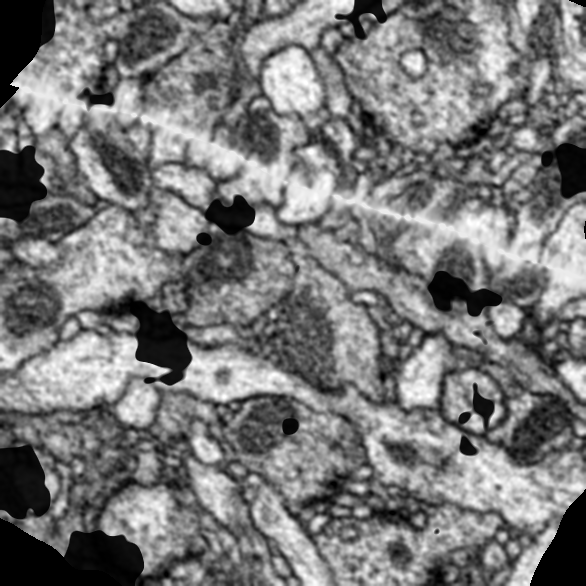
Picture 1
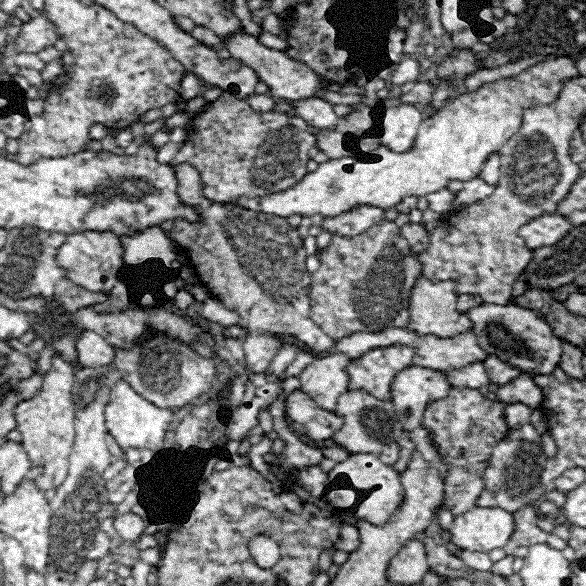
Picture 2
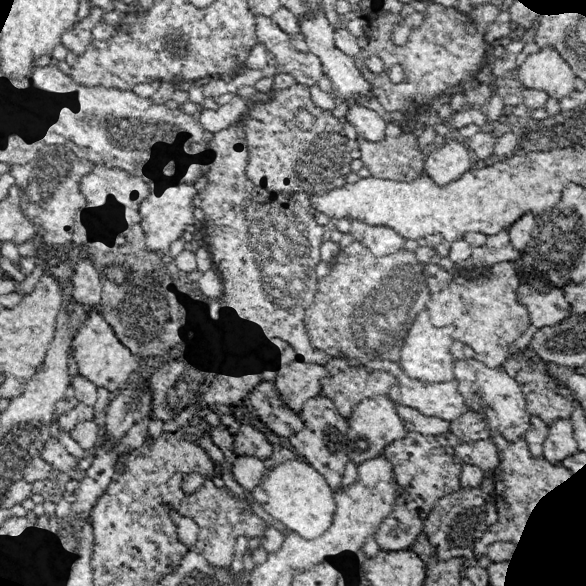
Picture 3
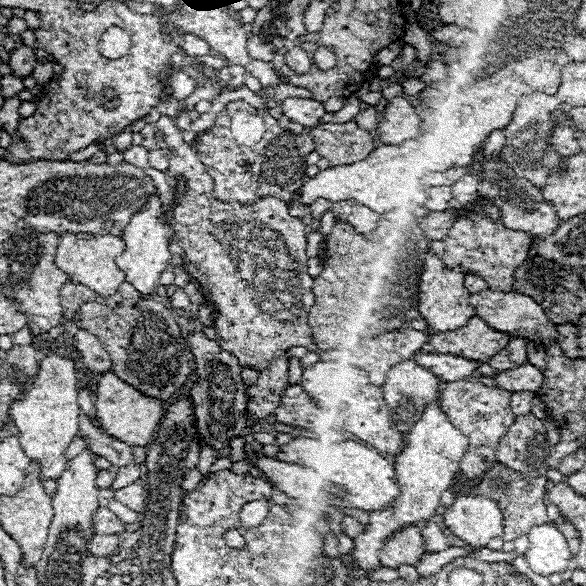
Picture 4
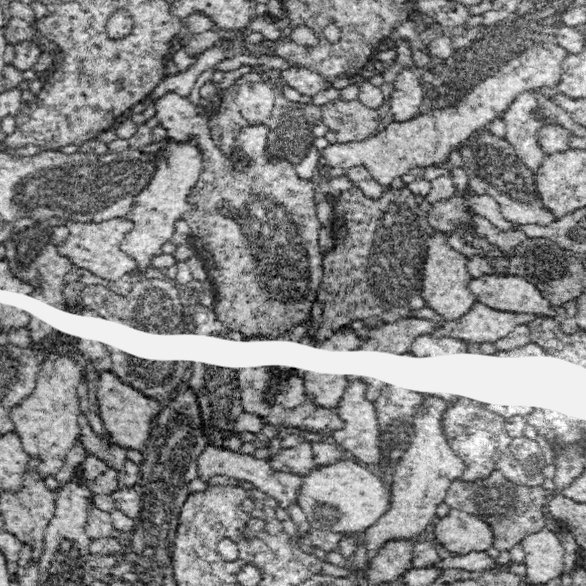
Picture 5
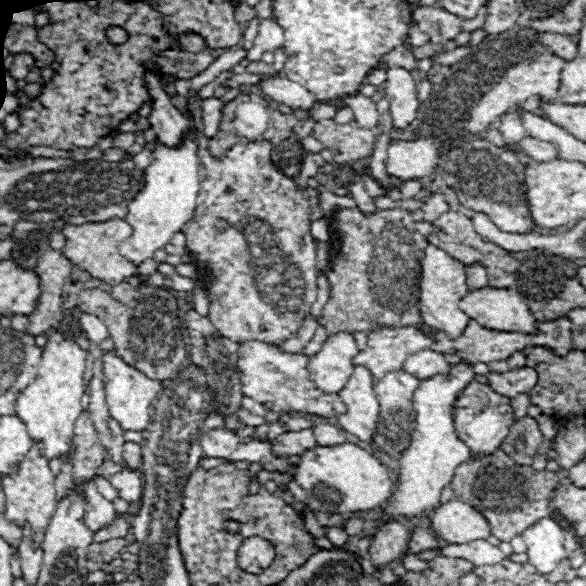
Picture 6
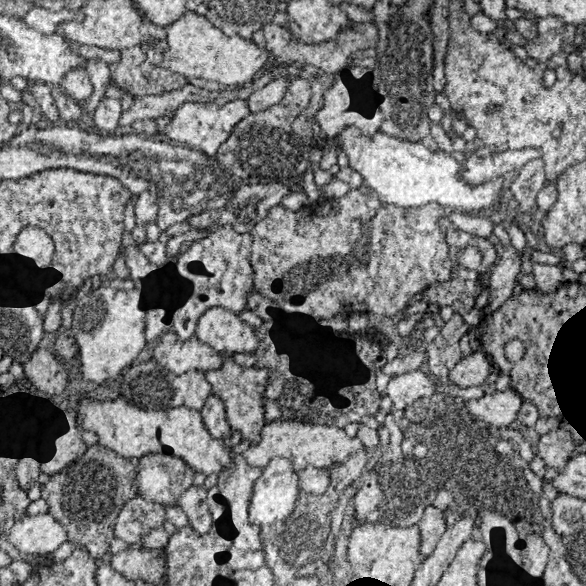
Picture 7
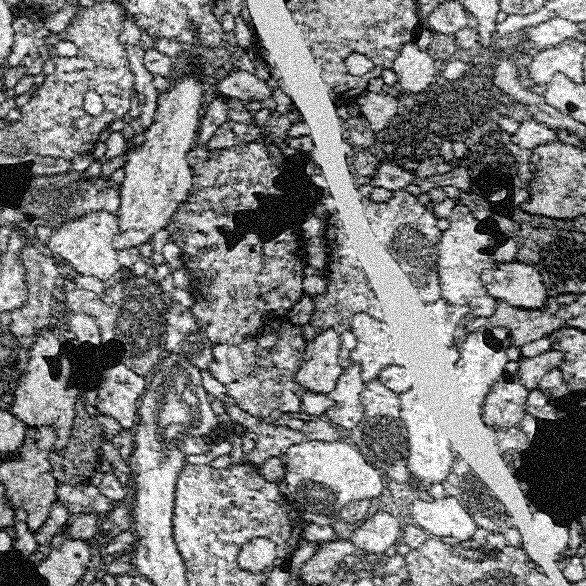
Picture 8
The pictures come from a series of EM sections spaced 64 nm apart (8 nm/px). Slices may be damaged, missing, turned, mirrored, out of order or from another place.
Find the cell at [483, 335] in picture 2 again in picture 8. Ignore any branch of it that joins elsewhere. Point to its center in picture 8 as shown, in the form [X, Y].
[514, 283]

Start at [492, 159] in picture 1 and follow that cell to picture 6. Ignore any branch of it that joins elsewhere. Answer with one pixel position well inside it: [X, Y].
[130, 488]

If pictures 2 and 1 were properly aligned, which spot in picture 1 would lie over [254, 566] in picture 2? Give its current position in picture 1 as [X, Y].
[428, 54]

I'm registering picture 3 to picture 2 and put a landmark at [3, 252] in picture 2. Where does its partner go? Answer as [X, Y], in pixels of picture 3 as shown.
[30, 164]

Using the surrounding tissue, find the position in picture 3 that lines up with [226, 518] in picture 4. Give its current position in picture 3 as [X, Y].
[165, 480]

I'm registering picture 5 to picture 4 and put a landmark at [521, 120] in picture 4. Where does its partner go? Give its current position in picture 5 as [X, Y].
[521, 116]

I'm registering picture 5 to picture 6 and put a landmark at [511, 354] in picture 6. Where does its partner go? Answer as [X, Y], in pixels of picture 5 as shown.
[517, 330]

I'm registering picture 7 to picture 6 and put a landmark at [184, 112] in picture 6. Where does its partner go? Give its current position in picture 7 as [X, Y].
[478, 191]

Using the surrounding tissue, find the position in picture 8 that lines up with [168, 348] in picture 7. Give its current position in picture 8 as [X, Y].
[343, 421]

